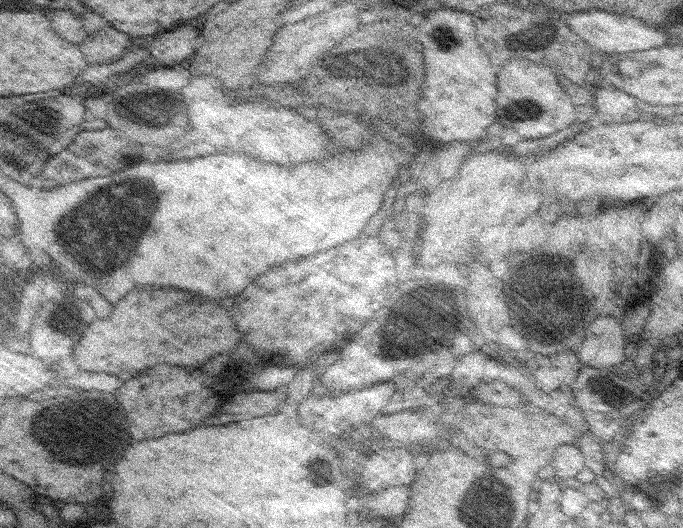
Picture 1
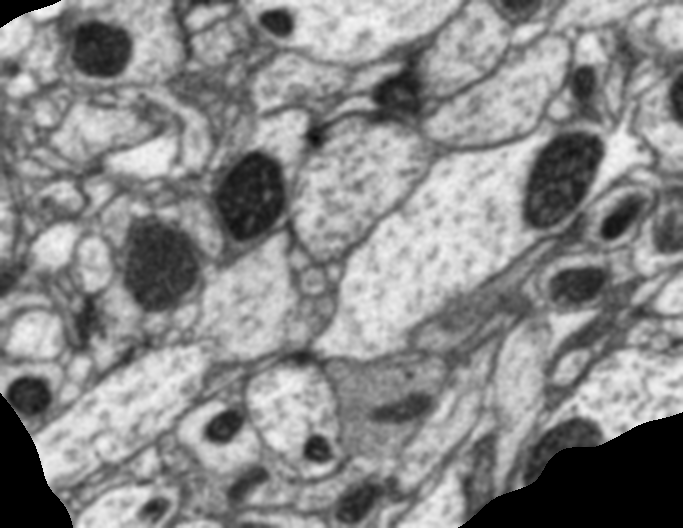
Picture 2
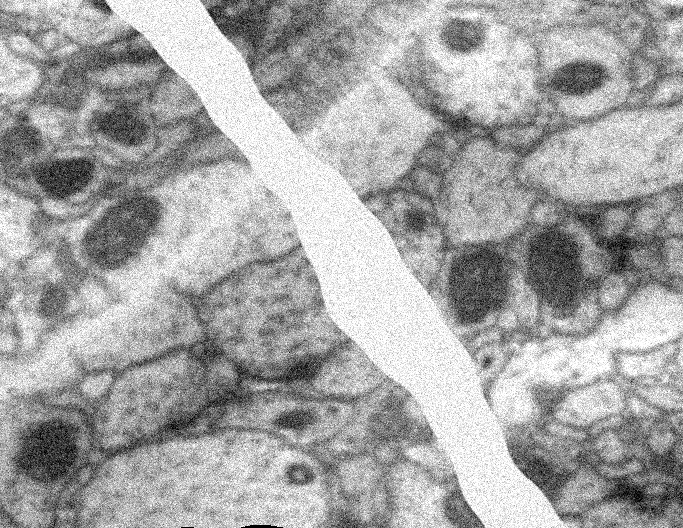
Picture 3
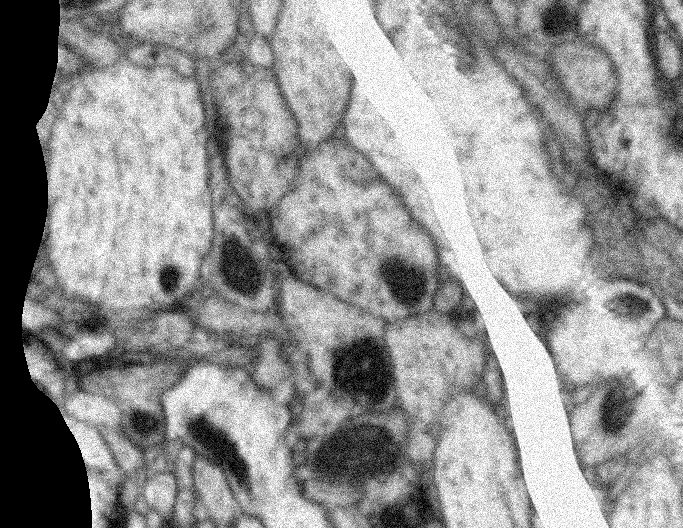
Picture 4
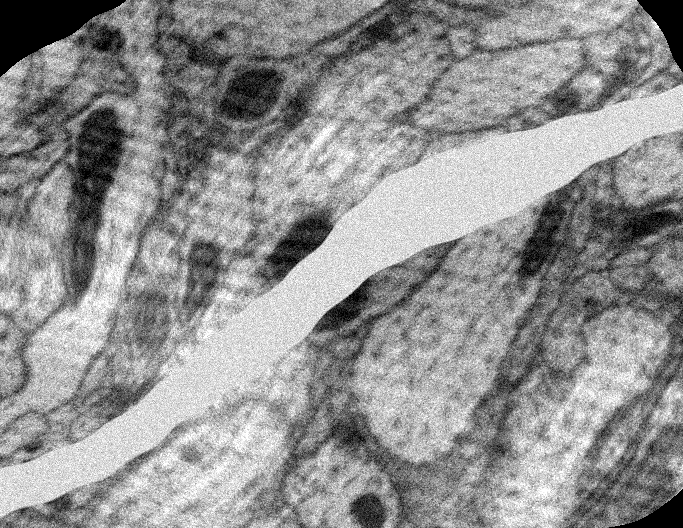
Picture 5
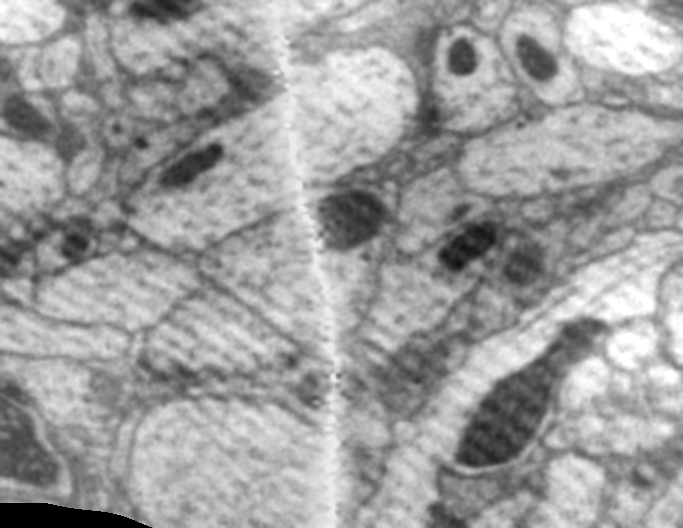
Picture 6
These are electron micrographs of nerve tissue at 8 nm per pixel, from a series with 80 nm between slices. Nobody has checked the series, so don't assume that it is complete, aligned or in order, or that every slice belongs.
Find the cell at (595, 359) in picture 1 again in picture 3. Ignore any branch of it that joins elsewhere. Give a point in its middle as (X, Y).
(613, 290)

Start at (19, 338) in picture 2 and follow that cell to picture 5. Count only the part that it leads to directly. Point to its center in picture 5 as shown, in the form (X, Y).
(28, 427)

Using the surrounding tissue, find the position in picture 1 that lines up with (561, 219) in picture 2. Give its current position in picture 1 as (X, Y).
(134, 177)

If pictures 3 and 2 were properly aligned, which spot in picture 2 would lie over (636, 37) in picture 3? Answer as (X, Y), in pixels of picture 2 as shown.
(200, 484)

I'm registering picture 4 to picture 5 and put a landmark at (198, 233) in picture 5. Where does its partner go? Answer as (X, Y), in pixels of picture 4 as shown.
(337, 370)

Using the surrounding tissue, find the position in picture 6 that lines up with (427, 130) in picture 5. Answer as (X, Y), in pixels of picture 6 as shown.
(202, 267)

